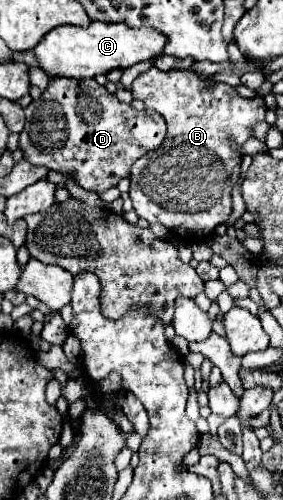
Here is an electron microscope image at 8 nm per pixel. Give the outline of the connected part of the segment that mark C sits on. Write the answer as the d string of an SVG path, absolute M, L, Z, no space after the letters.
M92 21L88 27L60 25L42 37L42 41L32 49L38 67L48 77L72 77L90 79L98 73L108 73L110 69L126 69L140 61L150 61L162 53L166 37L156 29L130 29L124 23L100 23Z

